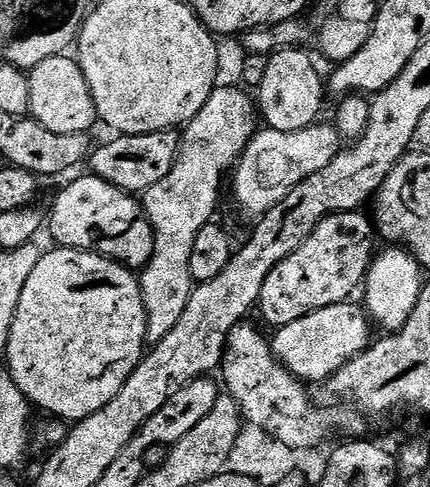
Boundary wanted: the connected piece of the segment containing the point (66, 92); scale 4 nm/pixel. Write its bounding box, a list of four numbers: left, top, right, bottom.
[29,54,98,133]

